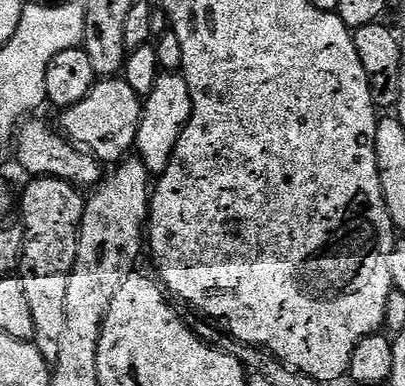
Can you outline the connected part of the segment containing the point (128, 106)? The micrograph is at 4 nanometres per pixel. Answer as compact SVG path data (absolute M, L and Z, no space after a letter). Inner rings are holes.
M102 77L95 82L93 89L76 105L61 112L62 135L91 153L102 165L117 165L135 150L138 142L138 130L142 120L143 96L128 85L121 77Z

